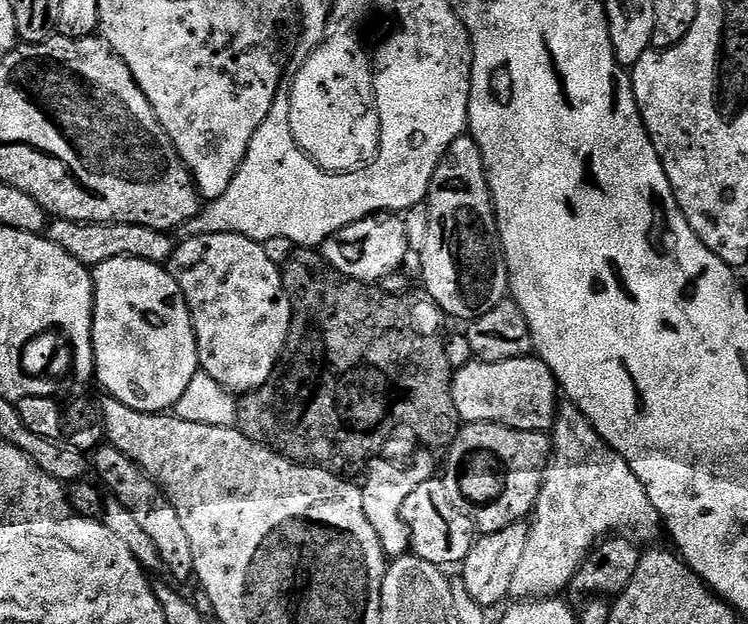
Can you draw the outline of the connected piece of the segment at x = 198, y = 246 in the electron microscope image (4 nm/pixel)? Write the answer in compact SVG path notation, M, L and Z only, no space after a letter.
M219 232L188 236L172 250L170 271L180 283L192 315L201 369L233 394L252 392L272 377L273 370L284 354L292 325L292 303L284 289L281 265L275 264L264 248L267 247L259 240L251 240L233 232Z

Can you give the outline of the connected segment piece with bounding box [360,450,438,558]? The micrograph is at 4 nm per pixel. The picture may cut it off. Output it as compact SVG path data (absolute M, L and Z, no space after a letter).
M428 450L417 451L411 461L403 466L391 464L389 460L377 458L367 465L366 471L363 473L364 484L360 488L362 494L362 506L366 510L366 519L370 521L370 526L374 526L374 534L378 534L378 542L382 542L382 550L385 557L395 558L398 556L409 555L410 541L408 538L408 530L404 527L404 520L400 517L402 506L406 502L406 498L410 498L410 494L414 494L414 490L418 490L418 486L422 486L422 482L433 479L438 472L438 460L435 460L433 453Z

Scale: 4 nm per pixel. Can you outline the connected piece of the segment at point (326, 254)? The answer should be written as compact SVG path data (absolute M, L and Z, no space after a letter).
M377 212L358 222L350 222L350 226L330 234L324 240L322 255L324 262L335 272L340 272L351 280L361 280L364 284L379 285L387 281L388 277L397 275L404 259L410 256L404 221L399 215Z

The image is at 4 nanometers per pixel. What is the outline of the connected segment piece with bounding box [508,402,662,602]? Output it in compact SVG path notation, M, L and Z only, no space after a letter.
M564 402L559 405L550 439L552 456L548 459L548 469L544 472L544 481L527 525L526 550L522 553L518 570L514 570L508 591L509 597L516 602L529 598L559 597L560 591L571 585L574 574L588 553L601 540L613 534L627 534L633 541L641 542L652 540L662 532L660 516L650 498L646 498L646 490L642 482L638 482L634 470L630 470L628 463L597 434L592 423L573 404Z

